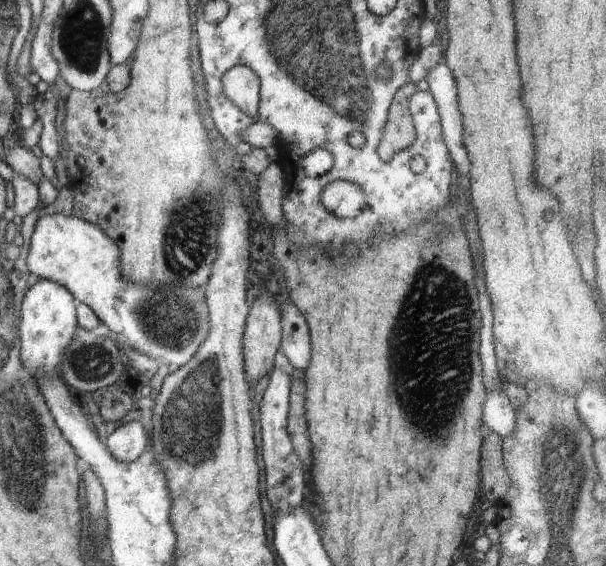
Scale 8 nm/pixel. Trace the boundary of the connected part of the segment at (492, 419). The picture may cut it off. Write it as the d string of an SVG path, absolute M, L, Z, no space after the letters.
M500 387L493 392L487 392L482 419L502 439L509 438L516 431L516 409L512 408L508 397Z

